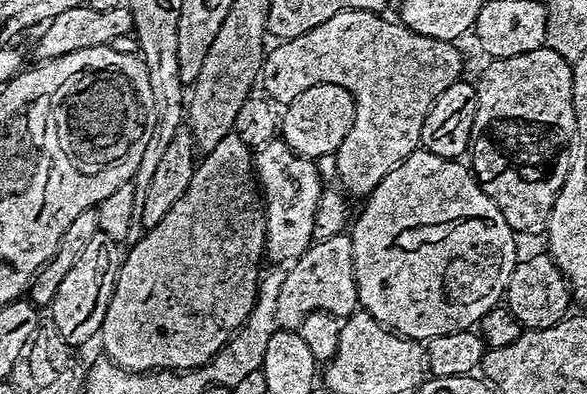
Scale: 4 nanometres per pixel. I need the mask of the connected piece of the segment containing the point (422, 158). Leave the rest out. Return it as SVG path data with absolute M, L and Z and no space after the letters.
M421 148L413 150L398 166L388 172L388 176L384 176L384 180L380 180L380 184L376 184L376 188L371 194L365 195L363 202L366 203L363 204L362 211L359 214L357 211L356 217L348 230L352 244L352 264L356 276L359 307L365 313L371 314L381 326L393 330L396 334L401 334L404 338L429 340L436 336L444 336L448 332L477 327L479 320L484 316L484 312L488 312L503 301L506 285L520 258L518 246L514 243L516 232L508 224L508 220L504 220L500 208L496 208L496 204L482 190L478 179L461 161L441 158Z

